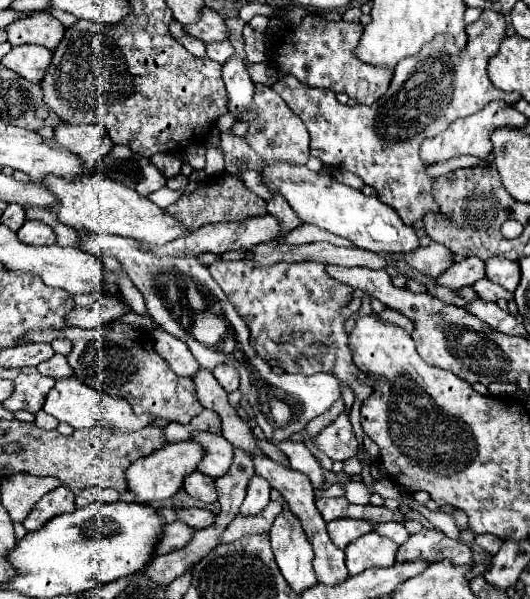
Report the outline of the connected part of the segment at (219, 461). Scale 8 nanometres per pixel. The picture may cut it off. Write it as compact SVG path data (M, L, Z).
M193 433L193 441L201 443L205 449L205 457L197 467L201 473L217 479L225 475L233 463L233 445L223 439L223 435L209 433Z

